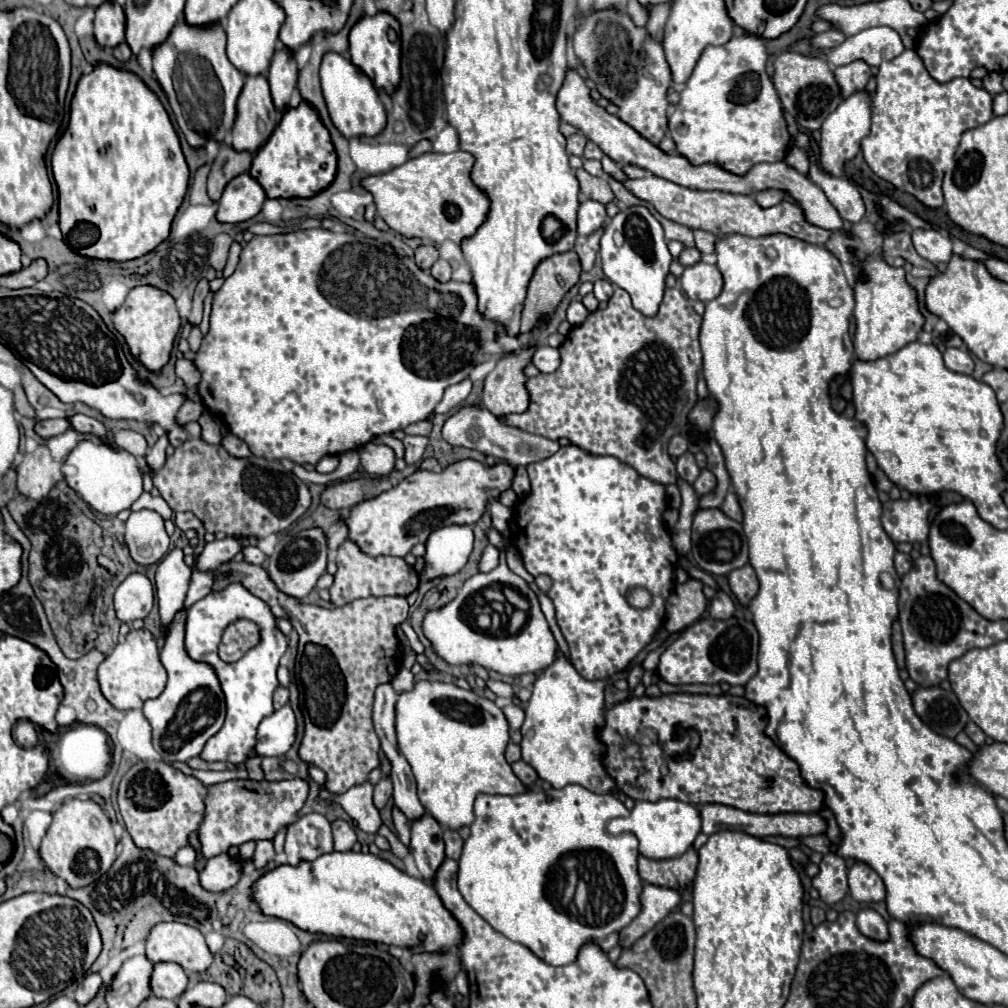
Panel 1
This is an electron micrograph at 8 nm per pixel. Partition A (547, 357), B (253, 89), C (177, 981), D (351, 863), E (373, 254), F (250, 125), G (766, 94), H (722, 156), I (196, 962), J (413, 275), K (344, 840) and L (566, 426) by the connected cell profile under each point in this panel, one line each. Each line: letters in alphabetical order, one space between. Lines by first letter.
A
B F
C
D
E J
G H
I
K
L

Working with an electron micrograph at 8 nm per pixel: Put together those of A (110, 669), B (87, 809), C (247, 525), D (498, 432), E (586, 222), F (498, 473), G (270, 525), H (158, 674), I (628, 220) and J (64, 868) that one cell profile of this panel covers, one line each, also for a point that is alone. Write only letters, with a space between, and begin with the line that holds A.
A H
B J
C G
D
E
F
I

